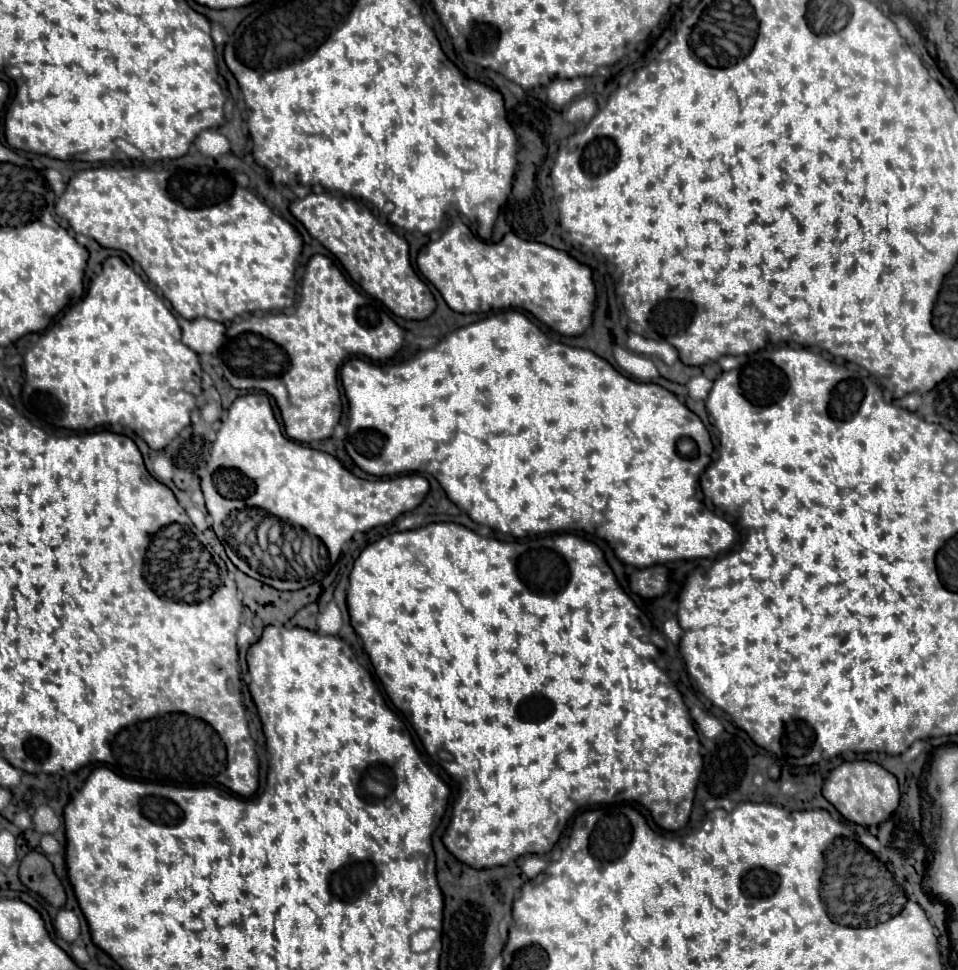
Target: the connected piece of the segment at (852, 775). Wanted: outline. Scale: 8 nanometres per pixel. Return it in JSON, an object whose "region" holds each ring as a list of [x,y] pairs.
{"region":[[[868,760],[844,762],[838,768],[834,768],[824,782],[822,794],[830,804],[836,806],[836,810],[846,820],[862,826],[878,826],[898,808],[898,802],[900,802],[900,788],[898,788],[896,776],[890,774],[880,764],[868,762]]]}

